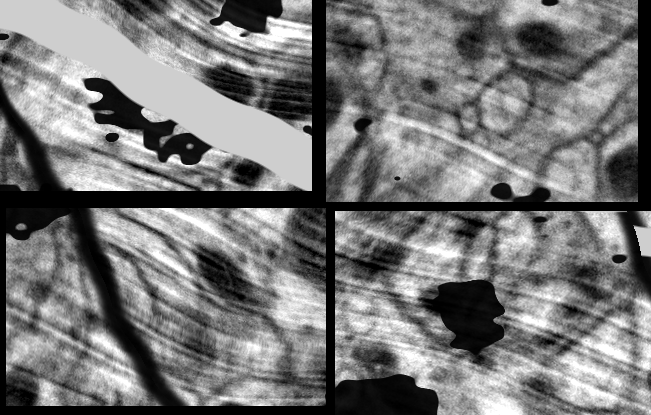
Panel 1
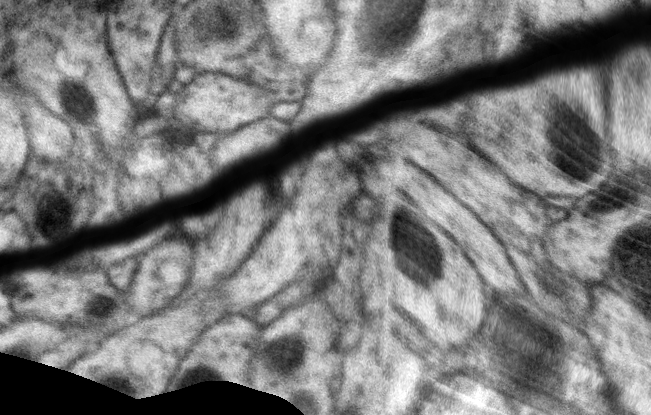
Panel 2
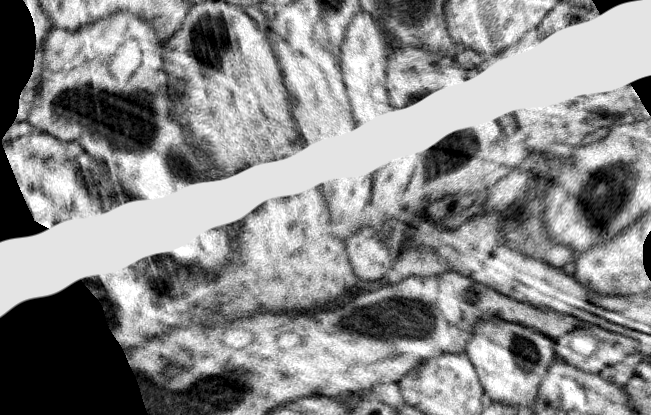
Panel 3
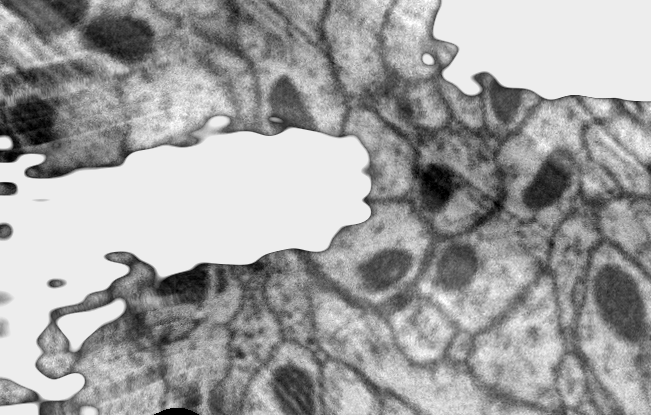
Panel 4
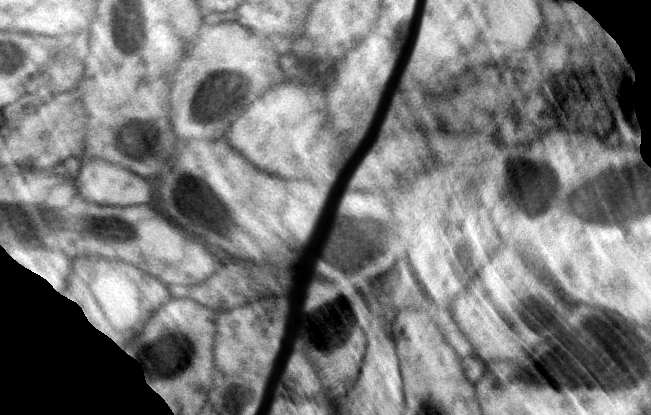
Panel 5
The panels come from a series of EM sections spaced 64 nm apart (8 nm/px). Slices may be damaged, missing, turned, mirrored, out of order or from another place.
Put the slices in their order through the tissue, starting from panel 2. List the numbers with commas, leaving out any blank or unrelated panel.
2, 3, 1, 4, 5

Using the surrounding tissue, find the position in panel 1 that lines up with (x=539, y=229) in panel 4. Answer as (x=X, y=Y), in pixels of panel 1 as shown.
(x=394, y=19)

